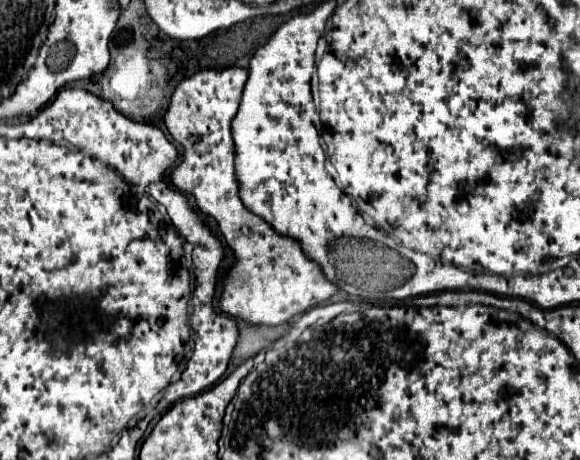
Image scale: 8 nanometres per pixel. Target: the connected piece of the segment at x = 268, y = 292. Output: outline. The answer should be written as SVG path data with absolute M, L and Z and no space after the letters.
M243 68L203 70L203 72L195 74L195 76L191 76L189 80L181 82L175 88L173 98L171 98L171 106L169 106L167 114L165 114L165 122L167 122L167 128L169 128L171 136L185 148L185 158L173 170L173 184L179 190L191 194L195 198L195 202L197 202L197 208L203 214L213 216L213 220L217 222L217 226L219 226L219 230L223 234L223 240L227 242L227 246L235 254L235 260L237 262L235 262L231 274L225 278L225 290L223 290L223 298L221 298L221 310L225 314L229 314L229 316L243 318L243 320L247 320L251 324L271 324L271 326L277 326L277 324L283 324L283 322L291 320L295 314L301 314L307 308L314 306L304 313L287 332L286 336L288 335L290 340L297 340L299 334L305 328L313 326L315 320L319 320L319 314L323 314L321 308L339 304L339 306L335 306L331 310L331 316L333 316L333 314L343 312L342 305L344 303L348 306L346 312L353 312L357 308L357 305L350 303L350 301L342 301L323 306L315 306L315 304L323 303L336 294L338 292L337 286L326 280L325 276L323 277L319 266L315 266L315 264L311 264L311 262L307 262L303 258L303 252L299 252L299 246L295 246L295 242L291 242L289 238L283 238L281 234L275 234L271 230L271 226L267 226L259 216L247 212L247 208L243 206L243 202L239 202L237 182L235 182L235 172L233 172L233 140L231 140L231 132L229 130L231 130L231 120L237 114L237 108L239 108L239 102L241 102L241 90L245 86L245 80L247 80L247 70L243 70Z

